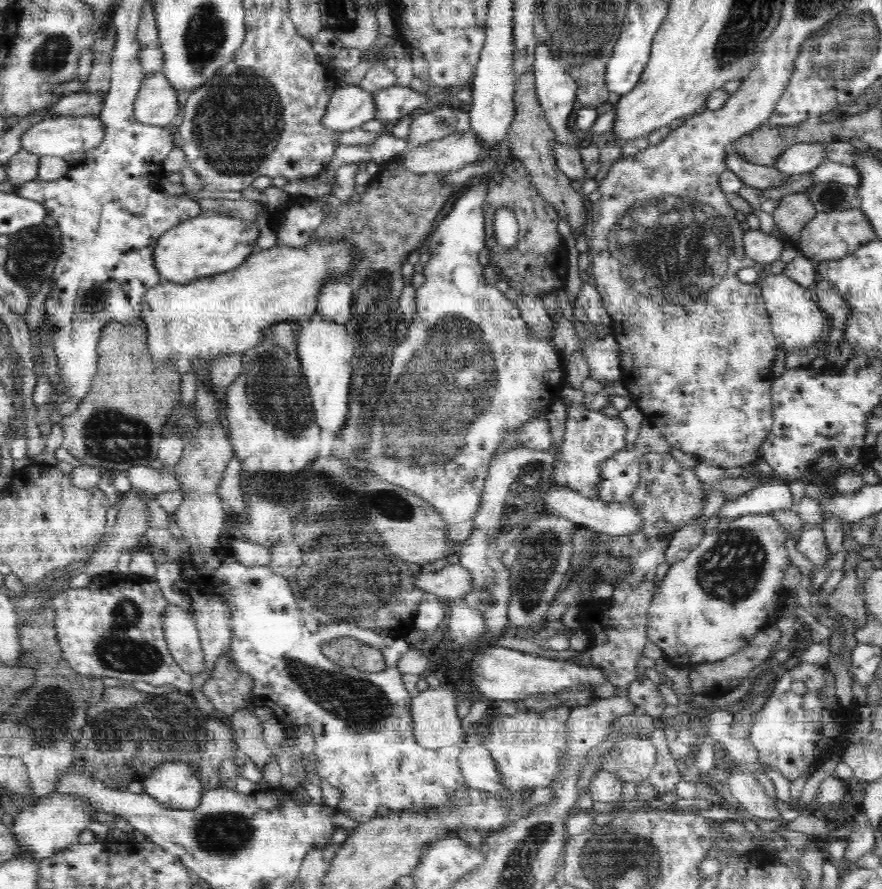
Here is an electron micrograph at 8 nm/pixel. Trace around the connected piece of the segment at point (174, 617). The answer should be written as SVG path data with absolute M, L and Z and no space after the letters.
M170 604L163 612L163 631L168 651L187 674L196 676L205 670L199 630L190 610Z

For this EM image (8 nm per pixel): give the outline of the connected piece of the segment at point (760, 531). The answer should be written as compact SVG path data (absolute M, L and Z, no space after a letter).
M770 513L742 515L738 516L738 518L720 521L716 527L707 527L698 546L696 546L684 560L670 565L662 585L657 587L653 594L646 620L647 641L661 648L668 665L676 667L685 665L693 668L700 664L717 662L738 652L738 650L742 650L744 646L750 644L752 638L756 636L756 633L762 629L764 625L775 624L786 611L784 608L787 597L789 596L788 590L784 588L783 585L785 570L791 565L788 551L786 551L786 545L784 545L786 544L786 537L784 527L780 525Z

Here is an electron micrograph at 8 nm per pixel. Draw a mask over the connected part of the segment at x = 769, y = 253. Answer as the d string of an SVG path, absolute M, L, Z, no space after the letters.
M748 230L744 234L745 256L762 265L771 264L780 260L784 249L784 239L776 233L767 236L760 230Z

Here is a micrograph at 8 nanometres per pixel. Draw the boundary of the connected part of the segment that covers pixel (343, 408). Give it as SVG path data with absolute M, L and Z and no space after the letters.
M314 314L308 324L299 322L296 349L302 363L304 378L308 381L316 424L330 432L333 438L340 434L348 420L348 400L352 384L352 356L355 348L346 327Z

